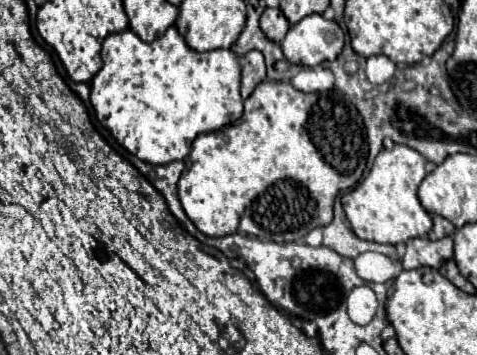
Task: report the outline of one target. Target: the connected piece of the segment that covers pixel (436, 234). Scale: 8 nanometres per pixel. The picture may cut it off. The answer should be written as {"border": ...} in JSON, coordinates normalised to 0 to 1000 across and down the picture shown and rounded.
{"border":[[[908,608],[908,642],[895,659],[899,676],[925,676],[925,670],[950,665],[950,659],[954,659],[954,637],[941,620],[933,620],[925,608]]]}

